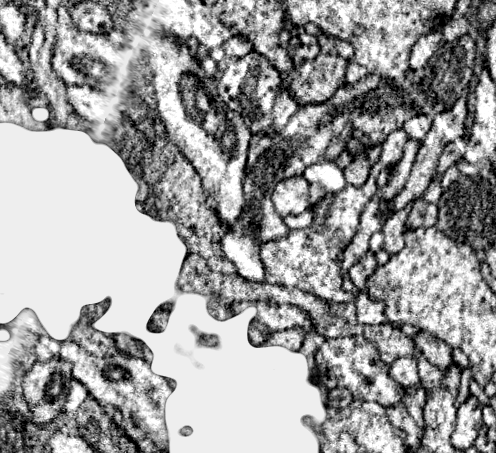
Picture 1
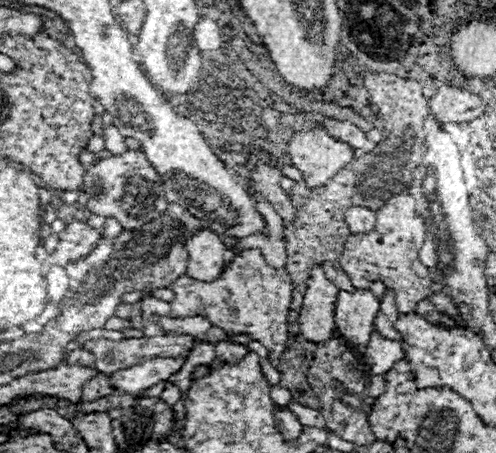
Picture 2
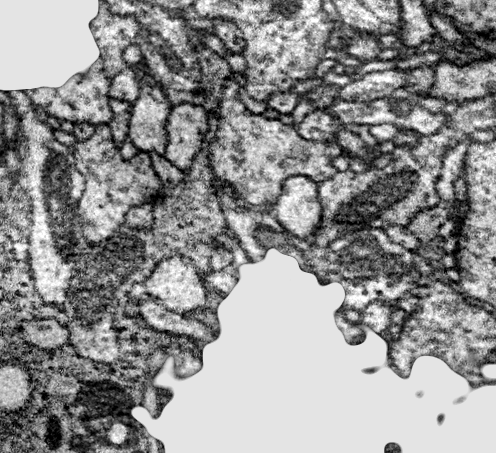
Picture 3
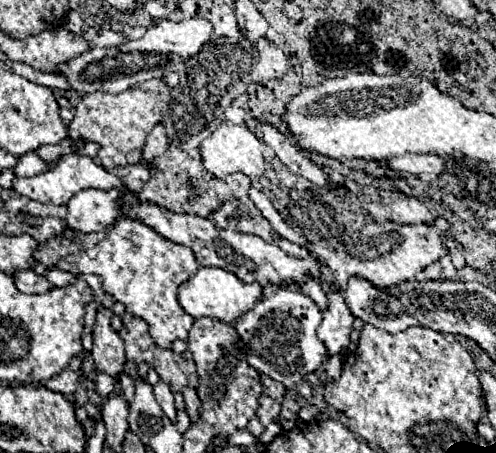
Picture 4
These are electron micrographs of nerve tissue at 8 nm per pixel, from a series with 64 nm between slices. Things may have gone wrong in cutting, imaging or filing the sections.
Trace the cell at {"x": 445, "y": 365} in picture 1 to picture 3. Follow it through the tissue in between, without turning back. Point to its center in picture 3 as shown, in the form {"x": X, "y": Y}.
{"x": 227, "y": 31}

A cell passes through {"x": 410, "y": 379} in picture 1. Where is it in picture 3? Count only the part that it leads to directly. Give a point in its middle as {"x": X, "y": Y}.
{"x": 285, "y": 29}

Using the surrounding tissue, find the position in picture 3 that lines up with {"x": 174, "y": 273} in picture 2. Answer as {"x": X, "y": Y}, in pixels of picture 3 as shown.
{"x": 327, "y": 185}

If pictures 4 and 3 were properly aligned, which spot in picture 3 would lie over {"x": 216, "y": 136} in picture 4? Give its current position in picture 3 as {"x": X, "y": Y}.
{"x": 155, "y": 264}

